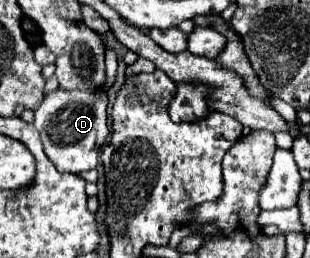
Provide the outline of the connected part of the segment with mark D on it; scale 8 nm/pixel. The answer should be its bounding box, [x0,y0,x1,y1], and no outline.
[34,50,118,174]

